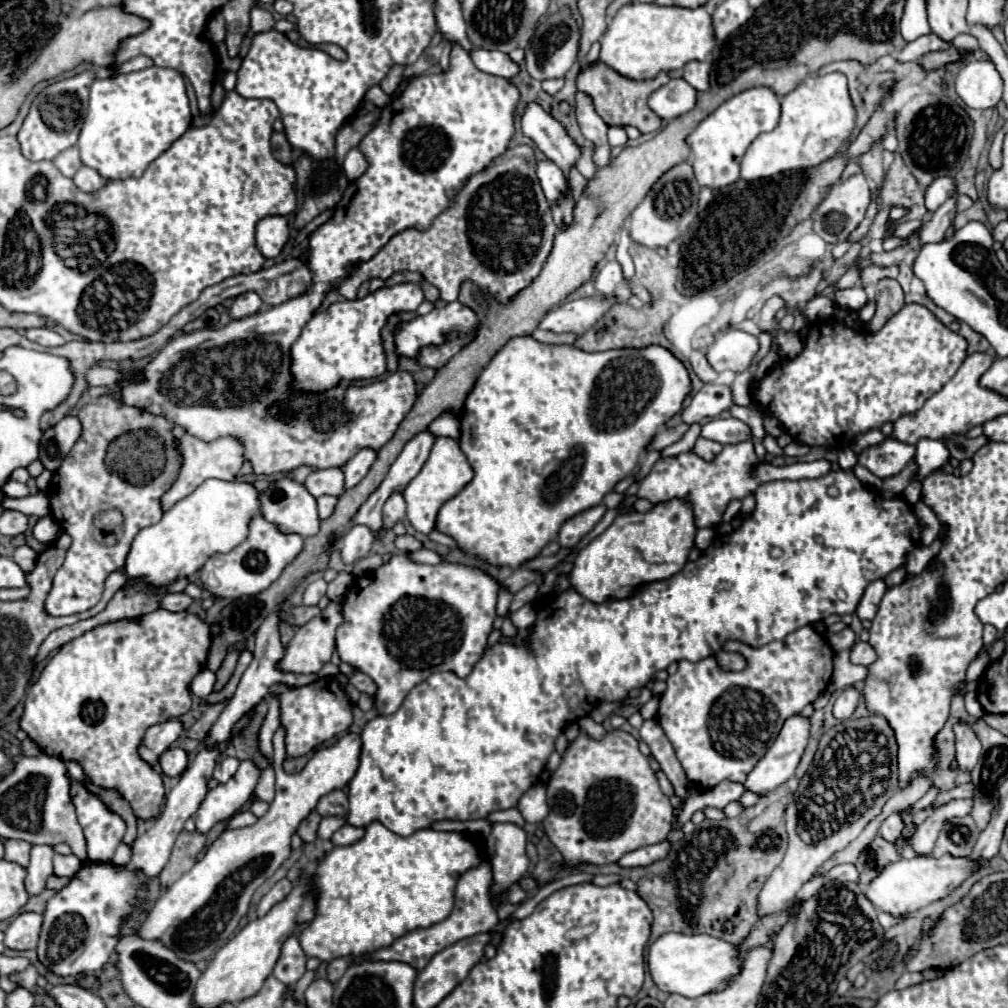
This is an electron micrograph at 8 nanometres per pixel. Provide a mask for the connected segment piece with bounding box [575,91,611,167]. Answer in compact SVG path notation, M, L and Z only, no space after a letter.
M583 91L575 93L575 115L582 134L594 144L595 163L597 167L605 167L611 161L608 142L608 125L595 111L589 95Z

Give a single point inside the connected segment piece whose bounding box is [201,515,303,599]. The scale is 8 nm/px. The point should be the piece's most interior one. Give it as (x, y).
(251, 567)

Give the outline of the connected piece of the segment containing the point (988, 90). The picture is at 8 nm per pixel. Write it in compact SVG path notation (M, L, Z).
M971 61L955 77L955 91L971 109L995 107L1003 93L1003 81L991 61Z

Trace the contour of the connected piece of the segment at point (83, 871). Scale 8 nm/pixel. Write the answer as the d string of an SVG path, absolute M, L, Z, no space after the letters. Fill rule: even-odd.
M85 861L69 885L49 899L37 945L37 957L45 969L59 977L75 977L89 975L109 961L123 921L137 907L135 873L115 869L111 863Z

